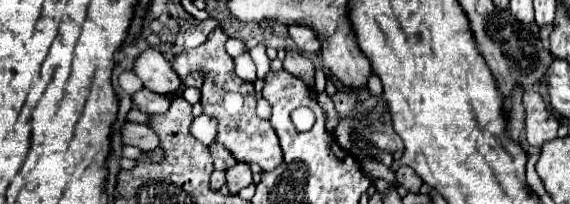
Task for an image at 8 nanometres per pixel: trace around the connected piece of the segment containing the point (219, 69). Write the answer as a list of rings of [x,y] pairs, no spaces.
[[[216,26],[208,40],[192,50],[184,50],[172,60],[172,68],[178,76],[186,76],[192,70],[202,70],[208,74],[204,86],[202,86],[202,110],[206,116],[212,116],[218,120],[218,134],[216,142],[226,146],[230,154],[238,162],[246,164],[258,164],[262,170],[272,170],[282,162],[282,150],[276,138],[276,132],[272,130],[270,122],[260,120],[256,116],[256,90],[252,82],[246,82],[236,76],[234,72],[234,60],[224,50],[224,44],[228,40],[228,34],[222,26]]]

